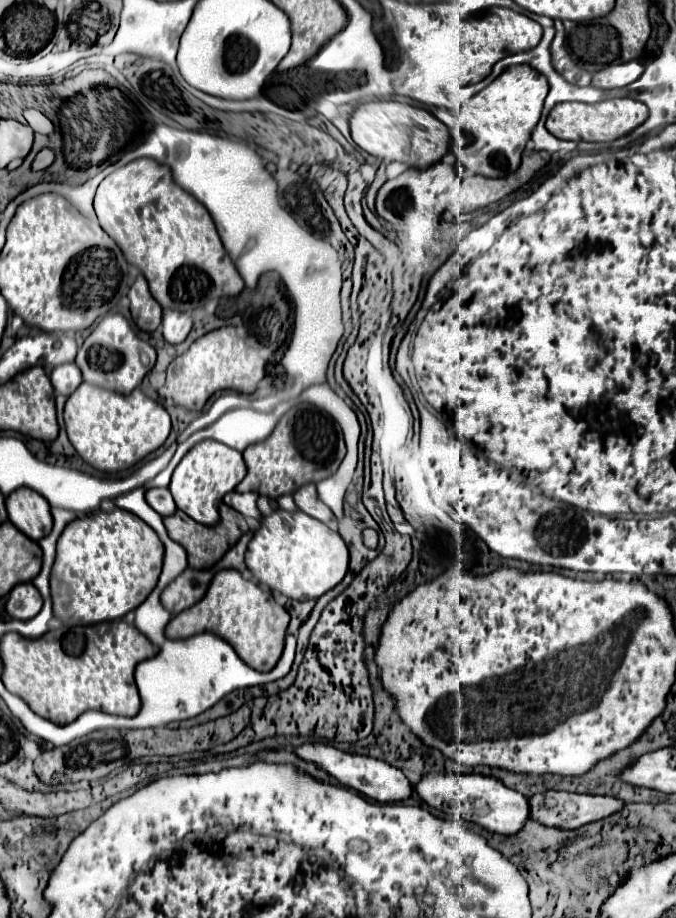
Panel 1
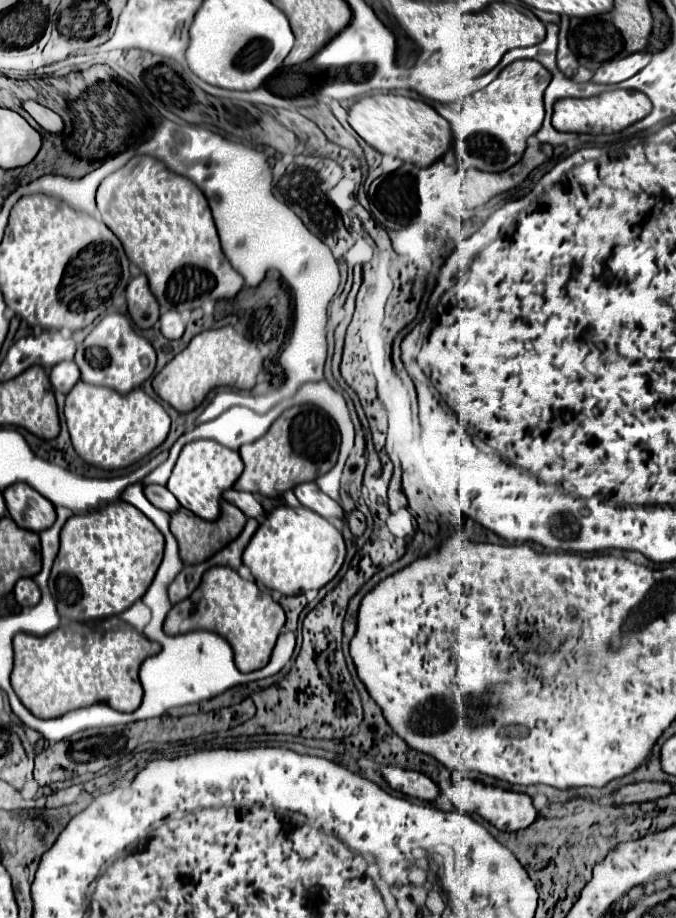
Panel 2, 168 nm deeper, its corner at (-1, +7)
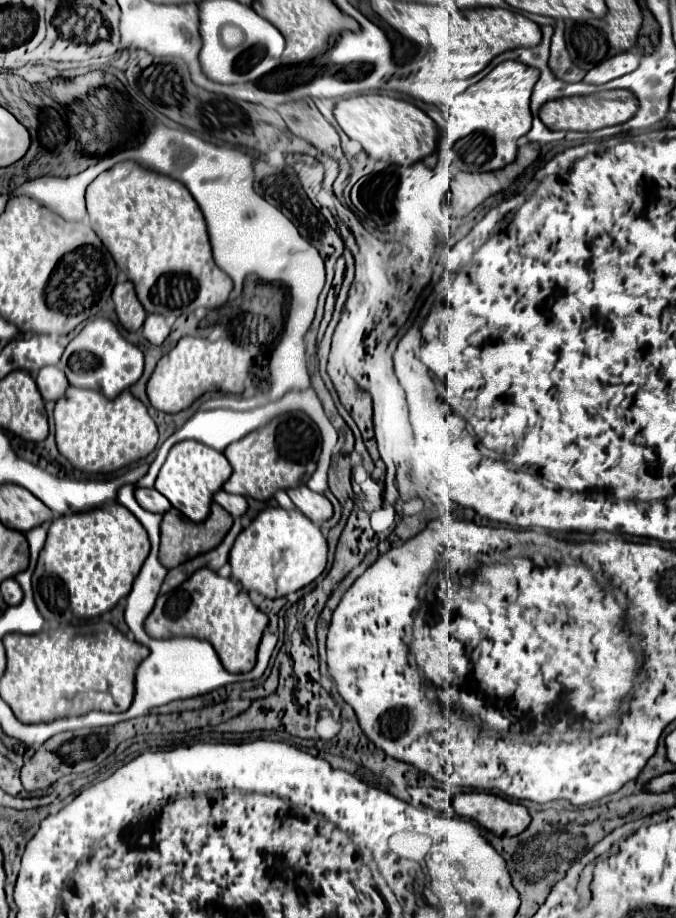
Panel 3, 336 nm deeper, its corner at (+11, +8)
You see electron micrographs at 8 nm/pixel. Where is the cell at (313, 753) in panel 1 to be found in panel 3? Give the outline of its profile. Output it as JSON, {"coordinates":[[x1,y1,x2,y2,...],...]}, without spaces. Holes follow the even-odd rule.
{"coordinates":[[410,787,408,793,410,793,414,803,420,803,420,805,436,809,436,811,450,811,450,807,452,807,452,803,450,803,452,797,444,789,436,789,436,787]]}

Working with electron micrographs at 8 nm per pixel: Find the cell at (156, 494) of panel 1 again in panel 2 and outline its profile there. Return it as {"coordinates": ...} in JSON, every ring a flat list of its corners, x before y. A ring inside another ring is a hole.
{"coordinates":[[152,484,152,486,144,486,144,494,146,498,160,510,164,512,176,512,180,508,178,500,174,498,174,494,166,488,166,486,158,486,158,484]]}

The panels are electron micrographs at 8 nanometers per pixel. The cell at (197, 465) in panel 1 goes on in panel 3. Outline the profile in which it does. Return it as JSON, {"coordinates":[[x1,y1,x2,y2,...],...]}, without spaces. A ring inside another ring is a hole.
{"coordinates":[[180,441,170,449,168,459,158,473,156,489,172,503,174,509,184,513,188,519,200,523,208,517,212,497,216,491,222,489,230,473,232,473,232,467,224,457,224,453,212,447,206,447,204,443,198,443,198,441]]}

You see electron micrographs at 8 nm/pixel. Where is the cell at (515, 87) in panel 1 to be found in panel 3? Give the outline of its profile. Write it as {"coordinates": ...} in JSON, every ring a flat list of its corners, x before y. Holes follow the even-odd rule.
{"coordinates":[[504,61,496,65,482,81,468,87,462,95,458,95,448,107,442,125,442,139,438,147,438,165,436,167,452,167,454,171,496,171,506,167,516,159,516,141,526,135,532,127,530,113,530,95,532,87,538,81,538,69,528,67,520,61]]}

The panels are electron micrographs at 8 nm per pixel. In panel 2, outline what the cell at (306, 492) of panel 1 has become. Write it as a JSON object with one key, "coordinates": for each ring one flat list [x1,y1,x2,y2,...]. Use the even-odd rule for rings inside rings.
{"coordinates":[[314,482,298,484,294,488,296,498,302,506,310,508,312,512,320,514,322,518,344,518,344,510,338,502,334,502,330,496,326,496]]}

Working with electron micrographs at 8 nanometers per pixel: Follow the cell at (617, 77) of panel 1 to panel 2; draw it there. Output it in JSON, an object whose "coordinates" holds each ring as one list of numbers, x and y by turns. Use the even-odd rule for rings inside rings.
{"coordinates":[[634,52,634,54,626,56,626,58,610,60,610,62,602,64,596,70,592,80,596,84,618,84,618,82,628,80,634,74,638,74,648,62,650,62,650,54,648,52]]}

